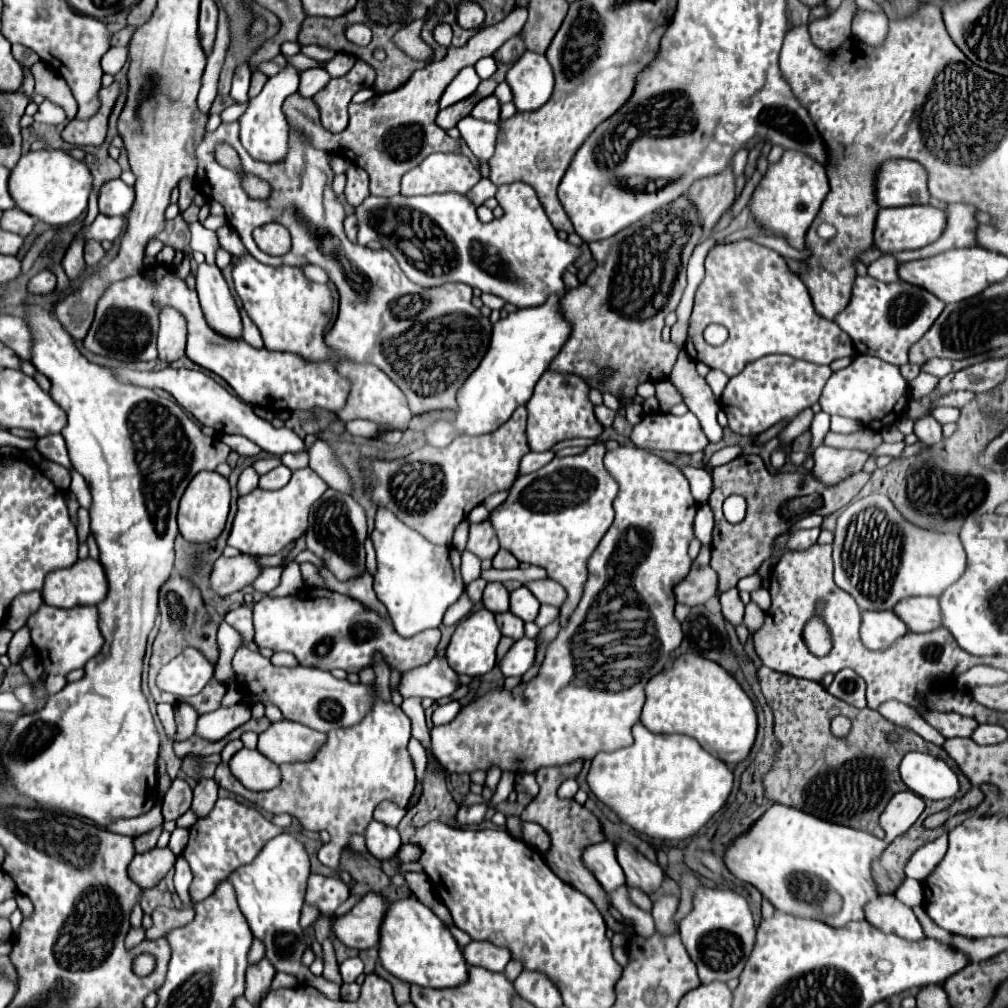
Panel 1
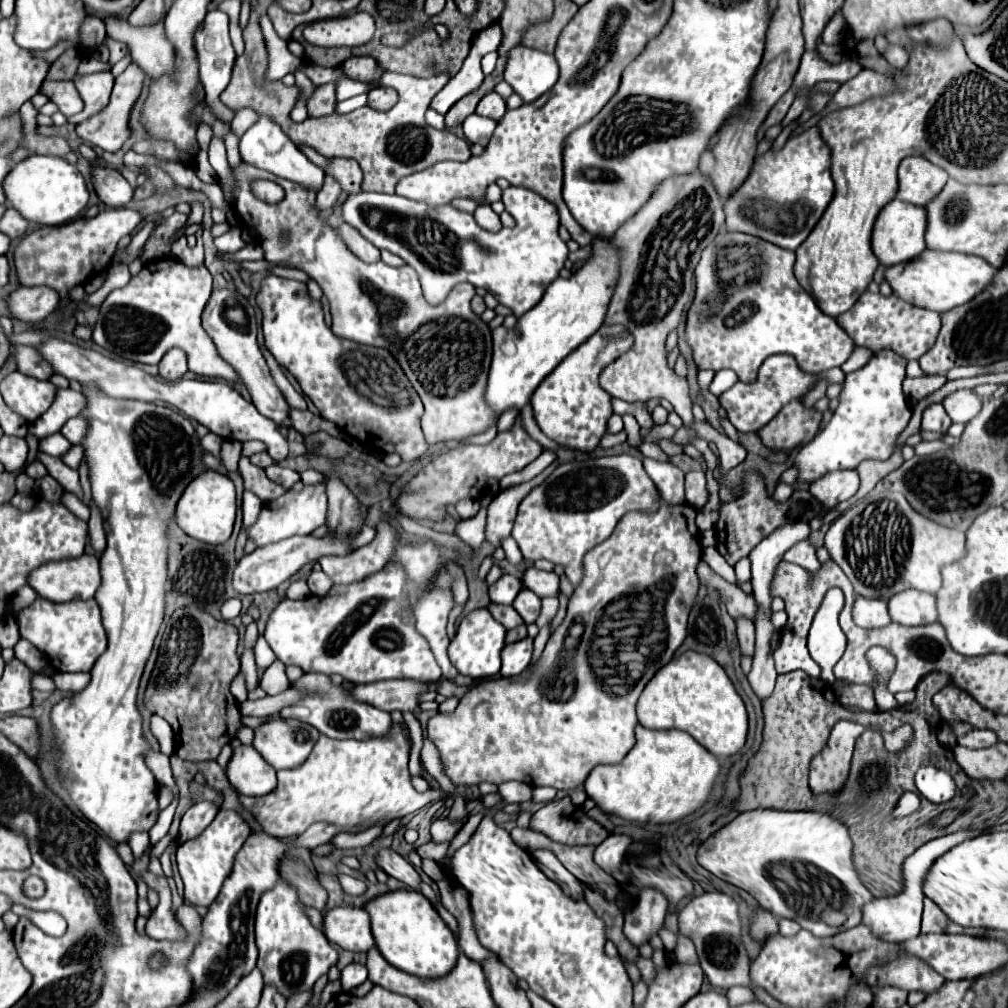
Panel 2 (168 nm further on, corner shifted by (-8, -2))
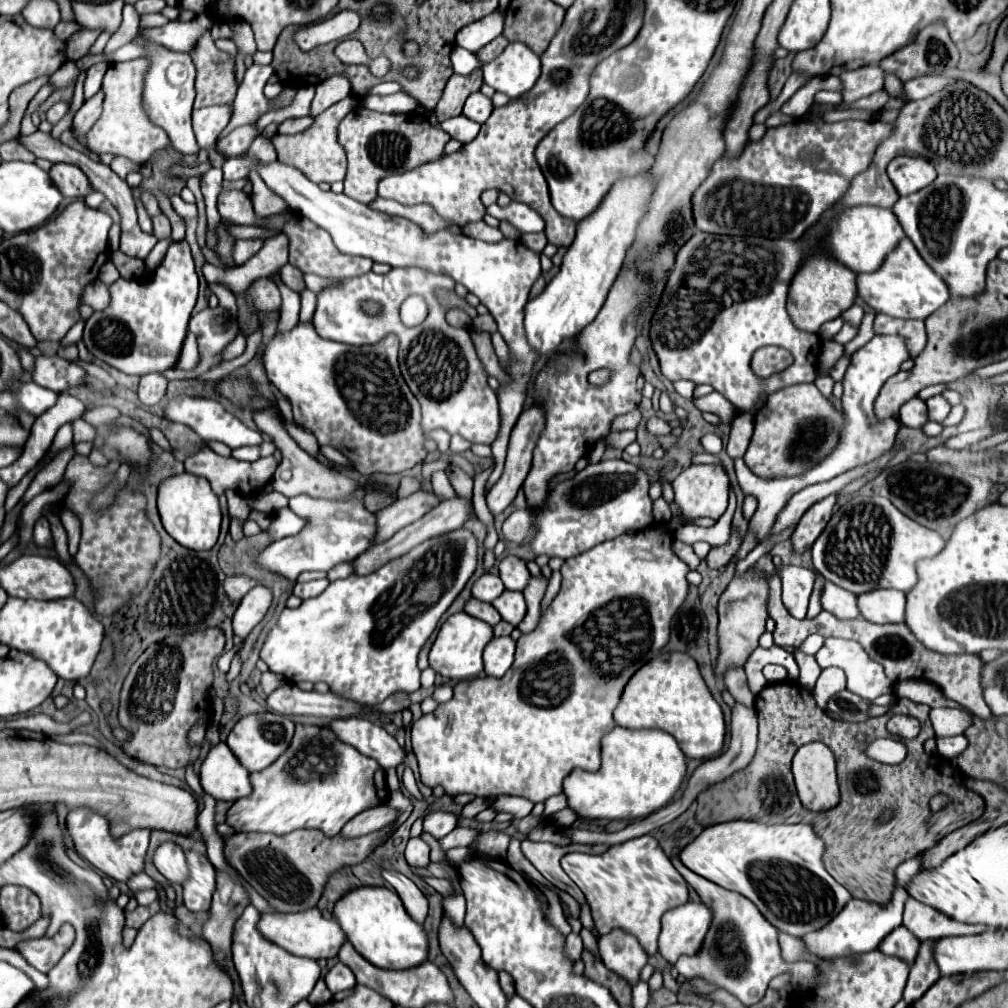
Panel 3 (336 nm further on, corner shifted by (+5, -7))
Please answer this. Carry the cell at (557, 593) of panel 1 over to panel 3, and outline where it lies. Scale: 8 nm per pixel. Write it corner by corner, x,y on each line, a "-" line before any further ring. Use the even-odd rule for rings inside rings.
506,555
500,561
498,569
500,569
500,579
502,579
506,589
522,591
528,585
530,571
526,569
526,563
522,559
518,559
516,555

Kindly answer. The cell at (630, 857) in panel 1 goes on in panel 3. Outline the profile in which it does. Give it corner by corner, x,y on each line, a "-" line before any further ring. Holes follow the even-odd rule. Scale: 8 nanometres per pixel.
616,929
610,935
602,935
598,947
602,961
610,971
616,971
616,975
624,975
630,987
640,981
640,971
648,963
648,957
644,955
644,949
636,941
636,937

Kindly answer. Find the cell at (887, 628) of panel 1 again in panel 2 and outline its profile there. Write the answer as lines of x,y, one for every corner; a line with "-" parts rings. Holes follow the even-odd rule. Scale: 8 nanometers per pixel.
857,598
853,606
853,620
867,630
873,628
885,628
891,624
887,602
885,600
869,600
869,598

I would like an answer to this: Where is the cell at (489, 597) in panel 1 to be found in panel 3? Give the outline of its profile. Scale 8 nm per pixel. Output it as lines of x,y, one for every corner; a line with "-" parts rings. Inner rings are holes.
484,573
482,577
476,579
474,587
472,587
472,597
492,603
496,597
500,597
504,591
504,583
498,579
498,575
494,573

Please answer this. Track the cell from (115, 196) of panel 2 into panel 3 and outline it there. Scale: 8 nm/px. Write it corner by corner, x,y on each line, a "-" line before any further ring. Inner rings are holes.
68,163
52,165
50,179
56,181
56,187
60,187
60,193
70,199
84,199
92,191
90,181
76,165
68,165

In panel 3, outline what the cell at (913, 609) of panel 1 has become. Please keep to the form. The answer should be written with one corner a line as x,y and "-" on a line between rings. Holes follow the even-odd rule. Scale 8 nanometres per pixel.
876,589
858,595
860,615
872,623
902,623
906,611
906,595
896,589

